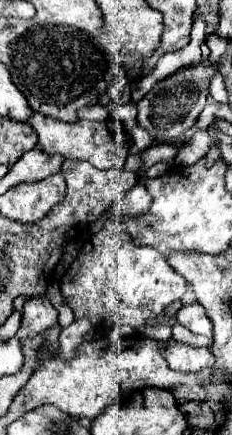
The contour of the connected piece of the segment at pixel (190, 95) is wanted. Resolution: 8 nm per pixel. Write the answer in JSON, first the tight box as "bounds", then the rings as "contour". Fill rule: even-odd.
{"bounds":[137,61,213,137],"contour":[[[207,61],[191,69],[181,69],[179,73],[159,81],[141,101],[137,101],[137,123],[147,129],[153,137],[177,137],[195,125],[199,113],[205,107],[209,95],[209,79],[213,77],[213,65]]]}

